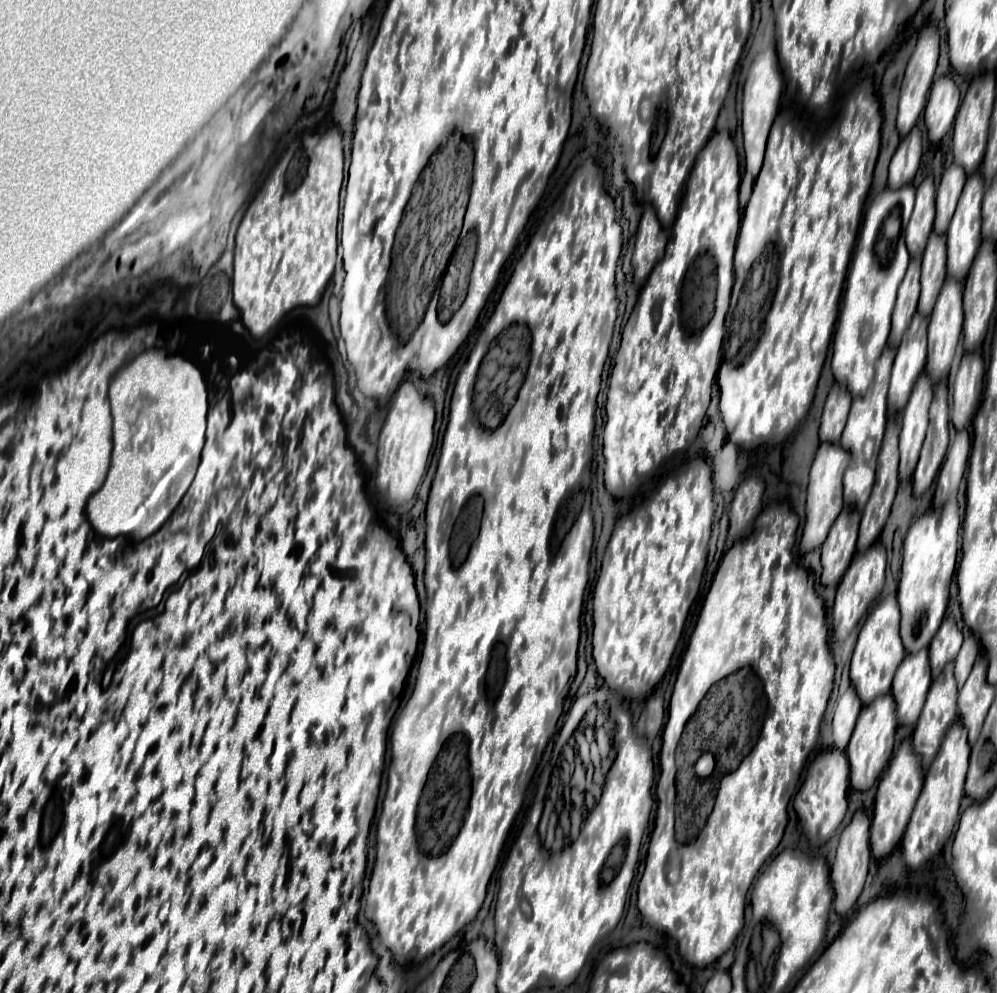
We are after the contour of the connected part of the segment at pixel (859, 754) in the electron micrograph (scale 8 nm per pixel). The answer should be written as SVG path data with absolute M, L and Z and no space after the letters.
M892 694L876 698L870 706L862 708L858 722L856 722L856 728L854 728L854 734L852 734L852 740L848 744L850 786L854 790L860 790L860 792L870 790L884 774L884 770L892 758L892 752L894 752L896 726L898 726L896 724L896 704L894 704Z

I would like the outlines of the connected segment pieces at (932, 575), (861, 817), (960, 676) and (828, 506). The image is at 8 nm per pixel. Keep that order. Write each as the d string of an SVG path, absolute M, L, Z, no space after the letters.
M952 498L940 512L930 510L922 514L906 534L902 578L898 584L898 604L902 612L900 634L904 648L910 654L930 646L934 634L938 632L946 616L948 586L958 558L958 526L958 502L956 498Z
M856 812L850 826L842 832L840 836L840 844L838 844L838 852L836 852L836 860L832 864L832 882L834 882L834 910L840 916L846 916L858 896L864 890L866 884L866 876L868 876L868 864L870 864L870 842L868 842L868 832L870 832L870 818L866 812Z
M964 628L964 644L962 650L956 658L956 680L958 680L958 688L962 688L962 682L966 682L976 658L980 656L980 644L976 640L976 636Z
M820 444L812 470L810 470L810 484L808 484L808 498L806 498L806 526L804 526L804 534L802 534L802 542L800 542L800 550L802 556L820 548L822 542L826 540L826 534L830 532L830 526L834 524L834 520L838 518L844 502L842 502L842 476L844 470L848 466L850 454L842 448L842 446L830 446L830 444Z

